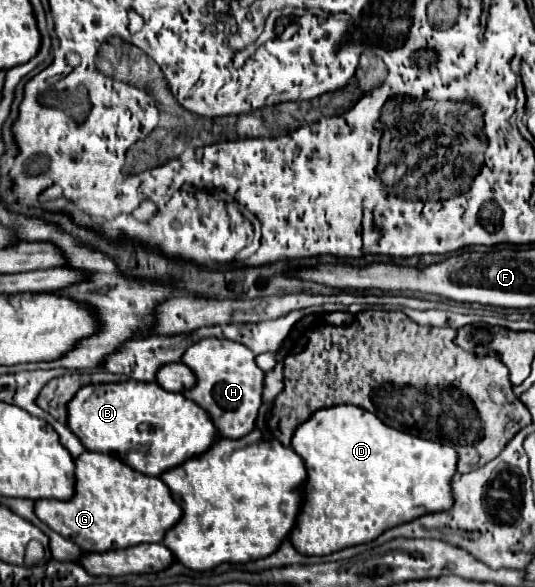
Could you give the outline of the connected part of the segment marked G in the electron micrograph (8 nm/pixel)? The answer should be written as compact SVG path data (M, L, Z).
M83 452L75 460L75 494L67 502L35 502L37 518L85 552L107 552L137 546L141 542L161 542L165 528L181 518L181 508L173 502L169 488L155 476L145 476L125 462Z

